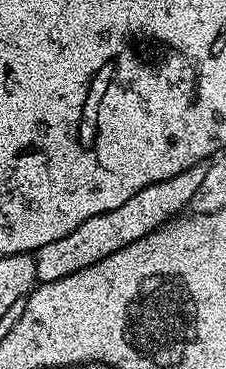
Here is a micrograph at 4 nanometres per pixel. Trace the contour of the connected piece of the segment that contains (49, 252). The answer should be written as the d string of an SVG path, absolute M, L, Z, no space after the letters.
M202 162L182 173L174 173L174 177L166 177L166 181L158 181L134 193L134 197L130 197L126 205L118 205L118 209L110 209L110 213L98 213L98 217L90 217L90 221L82 221L82 225L78 225L74 233L66 233L66 237L58 237L58 241L42 245L34 255L37 280L40 283L49 283L78 273L118 253L118 249L146 237L151 231L161 230L165 224L181 214L179 211L183 207L187 208L191 204L194 193L198 193L202 180L206 177L207 168L208 163Z

